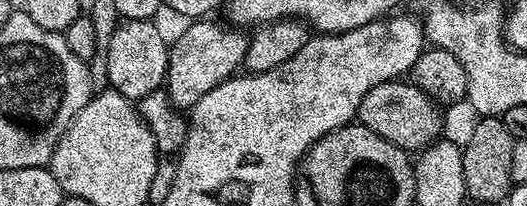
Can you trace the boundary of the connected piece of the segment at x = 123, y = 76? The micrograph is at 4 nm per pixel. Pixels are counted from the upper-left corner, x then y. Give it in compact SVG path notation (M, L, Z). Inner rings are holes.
M123 20L119 22L119 25L116 26L115 29L111 32L111 37L106 37L105 40L105 52L107 48L107 80L112 89L116 92L120 92L125 99L130 100L132 102L138 102L145 94L153 94L154 92L160 91L164 87L165 81L167 79L167 63L169 62L169 40L166 40L165 37L159 33L159 28L155 25L155 22L151 20Z

